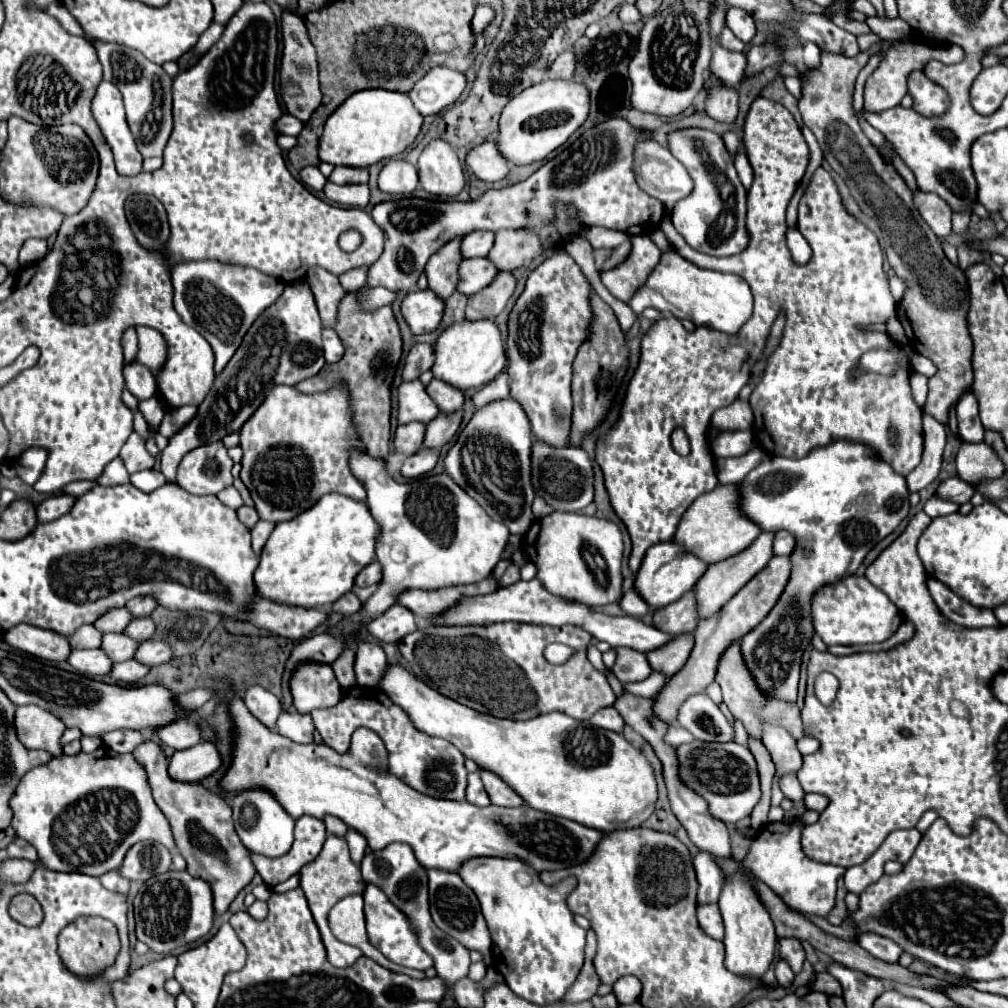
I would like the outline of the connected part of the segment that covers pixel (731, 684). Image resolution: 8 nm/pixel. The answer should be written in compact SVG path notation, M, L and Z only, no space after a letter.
M740 640L732 642L732 644L724 650L724 654L720 656L718 668L716 668L716 682L718 682L720 688L722 688L724 704L726 704L728 710L734 714L734 718L738 718L738 720L744 724L748 736L762 740L764 724L772 724L772 726L784 728L794 740L804 738L806 726L804 726L804 722L802 722L798 704L796 704L796 702L778 700L778 698L768 696L766 692L762 692L762 688L758 688L758 682L754 680L752 672L748 670L748 666L746 666L746 662L744 662L744 656L742 656L742 650L740 650Z

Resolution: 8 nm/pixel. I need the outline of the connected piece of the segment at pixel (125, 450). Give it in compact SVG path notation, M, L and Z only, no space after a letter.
M130 434L130 438L126 440L126 444L120 450L120 458L124 460L130 474L148 470L154 466L154 458L144 448L144 438L140 434Z

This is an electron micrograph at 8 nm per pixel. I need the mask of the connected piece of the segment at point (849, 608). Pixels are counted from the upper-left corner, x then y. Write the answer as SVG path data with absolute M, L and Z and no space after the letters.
M851 575L834 586L824 586L824 590L818 590L818 598L814 598L814 620L814 628L826 646L856 646L890 638L904 616L888 596L865 576Z

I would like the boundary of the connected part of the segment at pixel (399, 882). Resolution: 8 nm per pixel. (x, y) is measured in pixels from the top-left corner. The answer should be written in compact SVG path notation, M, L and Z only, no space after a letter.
M398 842L398 844L390 844L386 850L366 854L360 868L362 868L362 878L366 882L382 888L384 894L390 898L390 902L394 902L394 906L398 906L398 910L402 914L406 914L406 918L410 920L410 928L414 930L414 934L418 938L418 944L432 956L438 978L442 978L444 984L448 986L444 998L454 1000L454 994L450 992L450 988L458 980L466 978L468 966L470 966L470 952L462 944L454 942L454 938L450 938L446 932L438 930L438 926L434 926L432 916L430 916L430 904L428 904L426 870L422 870L422 866L418 866L418 860L414 858L414 852L410 850L410 846Z

